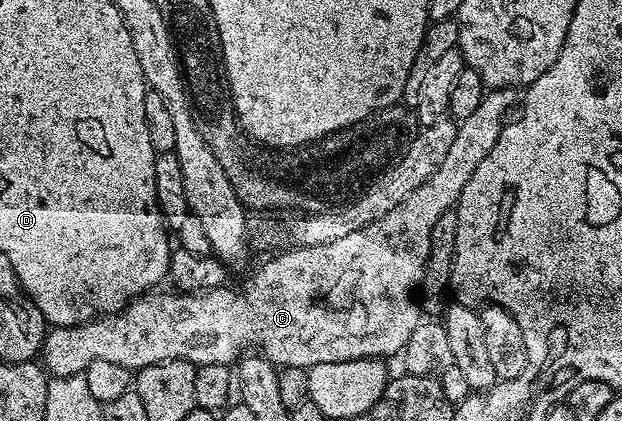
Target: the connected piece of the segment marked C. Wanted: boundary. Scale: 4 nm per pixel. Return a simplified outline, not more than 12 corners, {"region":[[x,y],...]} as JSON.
{"region":[[489,89],[395,211],[285,249],[241,289],[157,291],[50,328],[95,359],[278,367],[400,354],[431,227],[507,124]]}

